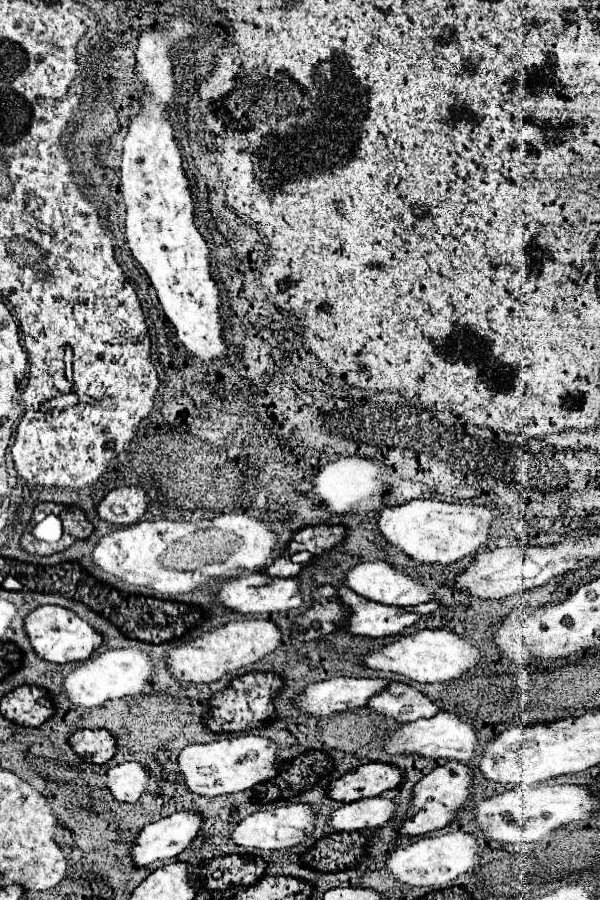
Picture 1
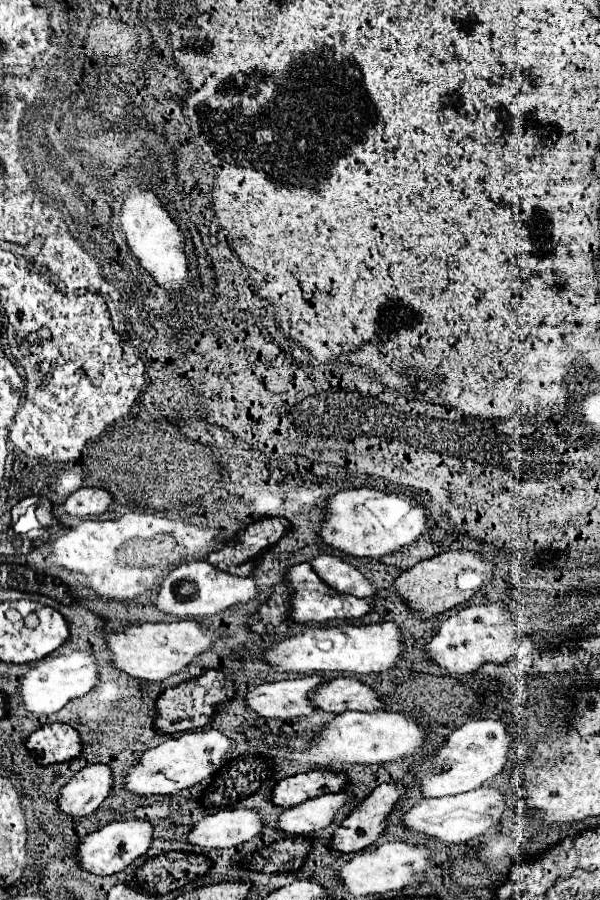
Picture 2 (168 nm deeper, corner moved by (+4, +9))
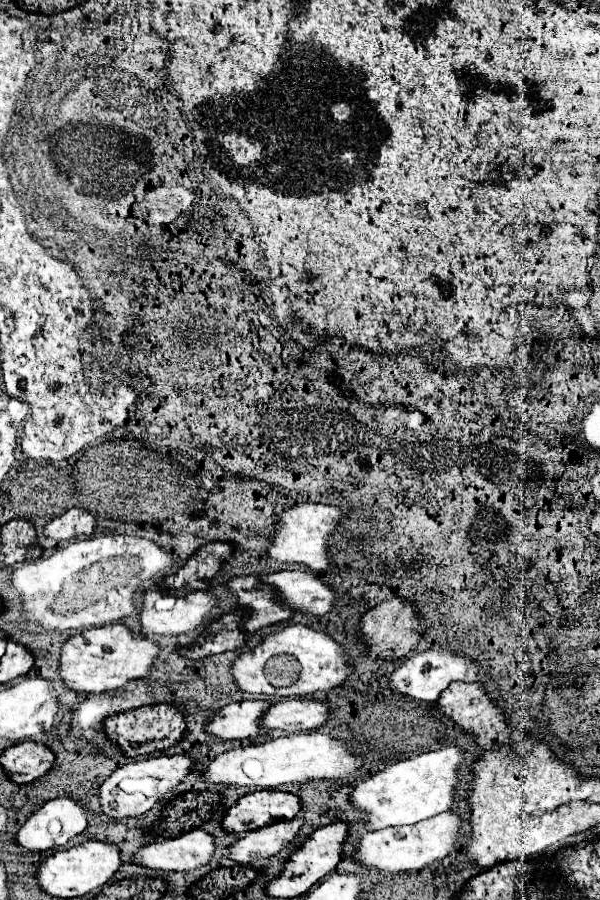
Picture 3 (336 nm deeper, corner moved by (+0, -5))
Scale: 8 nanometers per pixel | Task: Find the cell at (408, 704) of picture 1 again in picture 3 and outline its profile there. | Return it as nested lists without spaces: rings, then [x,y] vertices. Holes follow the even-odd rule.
[[[285,699],[273,703],[261,717],[259,725],[267,731],[279,729],[289,733],[311,731],[325,723],[329,717],[329,707],[321,701],[307,701],[307,699]]]

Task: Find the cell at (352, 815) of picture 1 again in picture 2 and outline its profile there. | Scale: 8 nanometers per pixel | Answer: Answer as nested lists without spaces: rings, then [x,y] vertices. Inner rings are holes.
[[[337,793],[337,795],[321,795],[317,799],[303,801],[291,809],[287,809],[279,821],[277,827],[283,833],[291,835],[309,835],[311,831],[325,829],[333,823],[337,813],[347,807],[347,803],[353,801],[353,795],[349,793]]]

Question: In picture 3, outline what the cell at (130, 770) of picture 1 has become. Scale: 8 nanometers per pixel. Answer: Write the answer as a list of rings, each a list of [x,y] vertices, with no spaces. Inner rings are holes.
[[[59,797],[59,799],[47,801],[39,811],[35,811],[21,825],[21,829],[15,833],[13,841],[21,849],[31,851],[31,853],[43,853],[43,851],[49,851],[49,849],[63,847],[69,839],[73,839],[73,837],[77,837],[79,833],[85,831],[85,827],[87,827],[87,815],[89,815],[89,811],[81,803],[73,803],[73,799]]]

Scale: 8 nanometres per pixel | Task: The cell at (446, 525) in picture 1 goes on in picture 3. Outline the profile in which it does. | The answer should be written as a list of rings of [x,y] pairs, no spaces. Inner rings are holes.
[[[319,503],[291,505],[279,513],[273,531],[269,533],[271,545],[265,549],[265,555],[281,563],[297,563],[311,571],[323,571],[327,569],[329,563],[327,539],[329,533],[335,531],[339,519],[341,519],[341,511],[329,505],[319,505]]]

